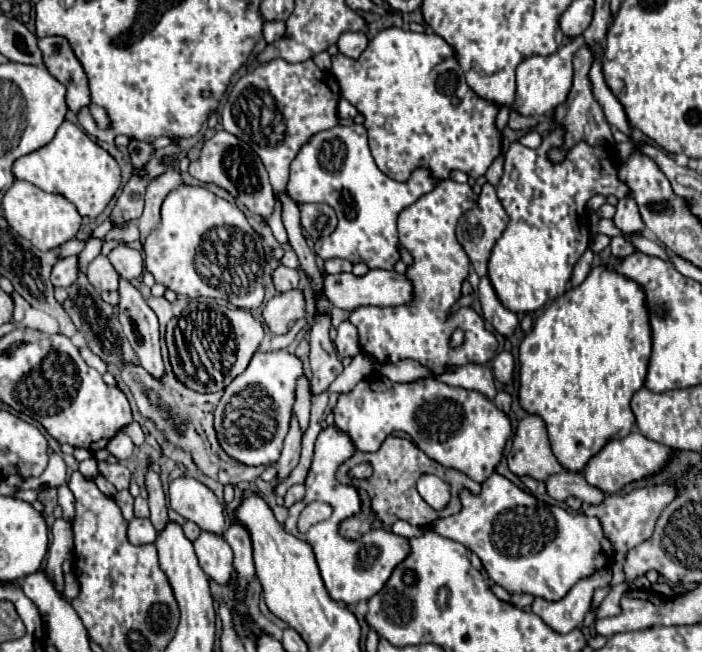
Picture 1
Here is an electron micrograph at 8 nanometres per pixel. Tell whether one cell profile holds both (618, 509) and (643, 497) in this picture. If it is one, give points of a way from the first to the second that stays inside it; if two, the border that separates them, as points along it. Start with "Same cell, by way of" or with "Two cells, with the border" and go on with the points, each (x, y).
Same cell, by way of (631, 508)

